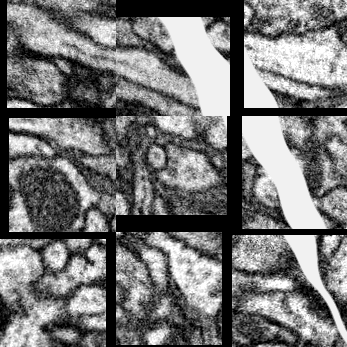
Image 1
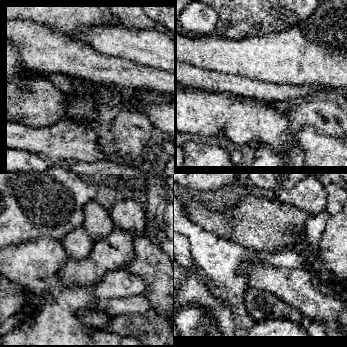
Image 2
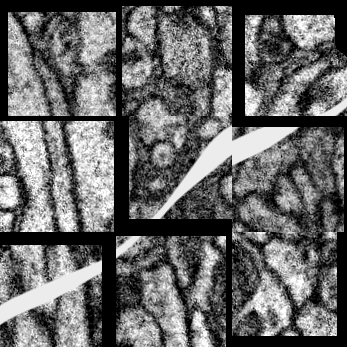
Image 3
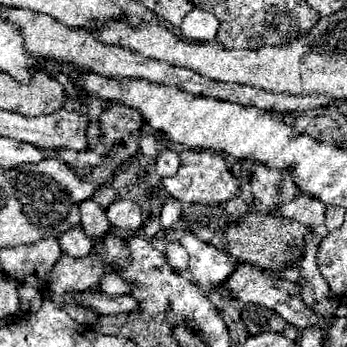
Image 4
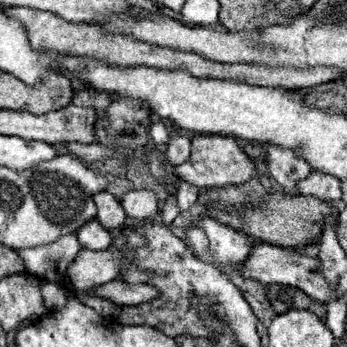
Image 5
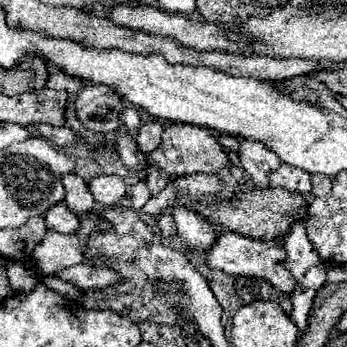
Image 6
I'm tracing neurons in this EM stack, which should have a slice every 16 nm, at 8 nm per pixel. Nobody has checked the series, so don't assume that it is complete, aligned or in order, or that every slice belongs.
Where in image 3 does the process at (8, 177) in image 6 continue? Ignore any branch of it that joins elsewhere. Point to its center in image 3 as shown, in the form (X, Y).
(248, 307)

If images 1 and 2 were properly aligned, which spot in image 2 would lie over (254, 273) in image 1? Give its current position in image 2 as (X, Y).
(261, 249)

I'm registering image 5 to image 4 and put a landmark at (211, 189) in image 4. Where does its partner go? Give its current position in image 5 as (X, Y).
(225, 172)

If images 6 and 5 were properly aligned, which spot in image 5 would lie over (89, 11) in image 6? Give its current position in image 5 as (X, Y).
(112, 27)

